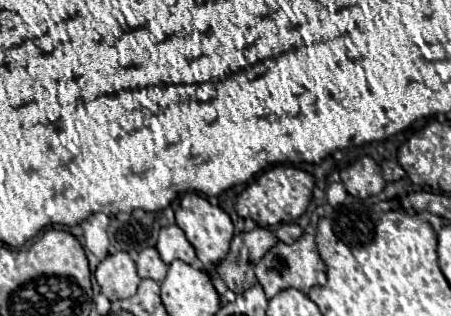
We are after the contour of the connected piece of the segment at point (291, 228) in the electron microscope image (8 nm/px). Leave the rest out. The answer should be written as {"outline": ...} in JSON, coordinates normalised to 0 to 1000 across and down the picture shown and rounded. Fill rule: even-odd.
{"outline":[[[656,703],[621,709],[621,715],[616,715],[616,728],[612,728],[616,759],[625,759],[625,766],[634,766],[634,772],[647,772],[647,766],[652,766],[652,759],[661,759],[670,741],[674,741],[674,728],[670,728]]]}

